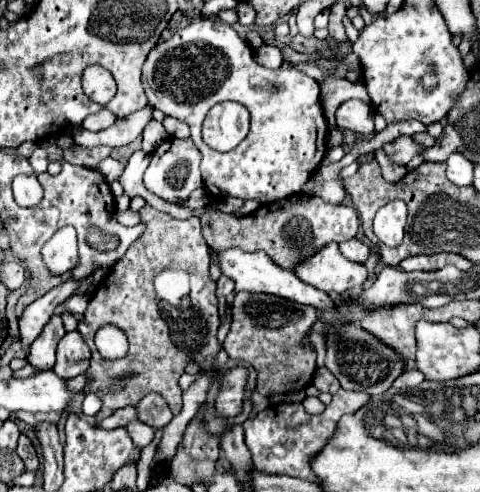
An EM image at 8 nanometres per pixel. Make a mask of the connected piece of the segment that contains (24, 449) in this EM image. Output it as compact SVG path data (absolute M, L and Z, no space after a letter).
M25 434L19 436L19 442L17 442L17 454L19 454L21 460L25 462L27 470L35 470L35 468L39 466L37 450L35 450L35 446L31 444L31 440L29 440Z

